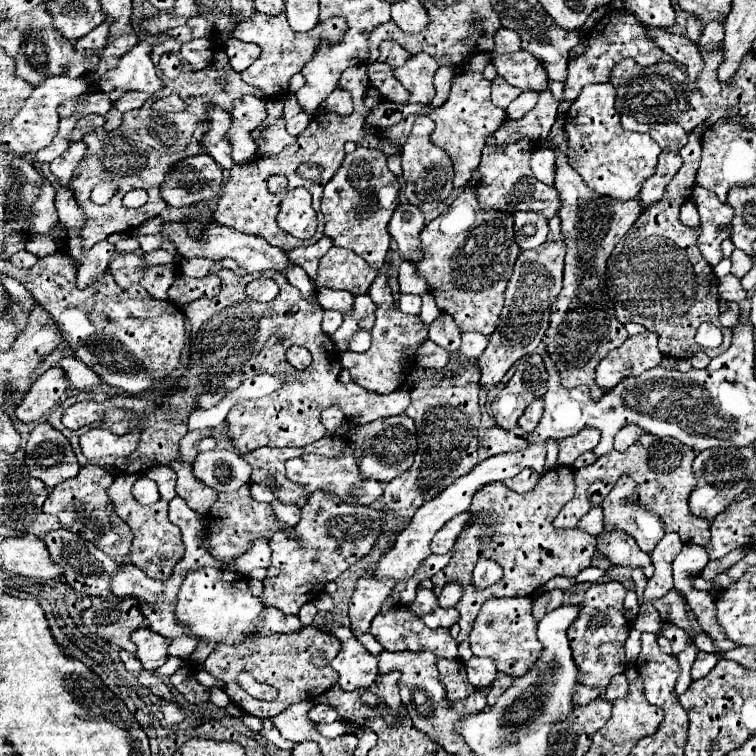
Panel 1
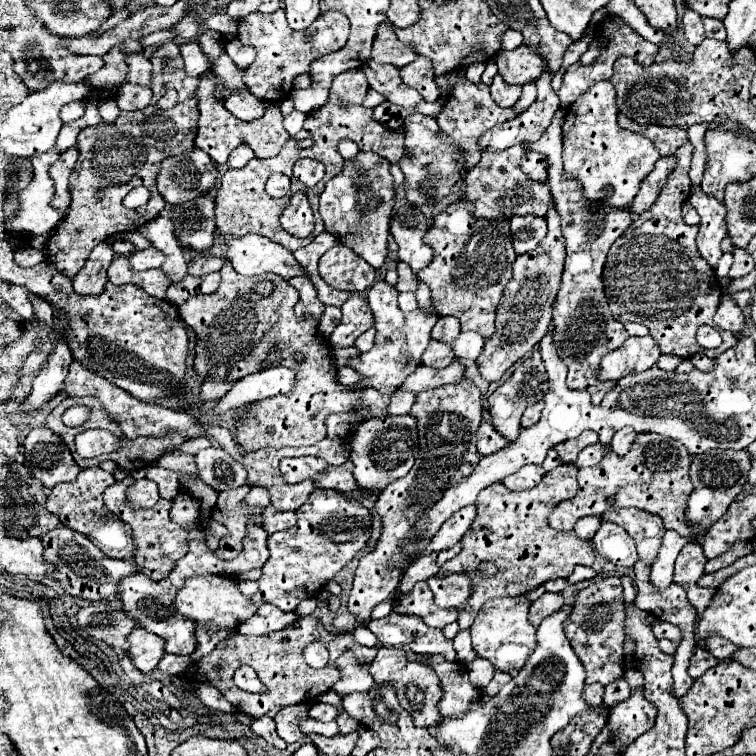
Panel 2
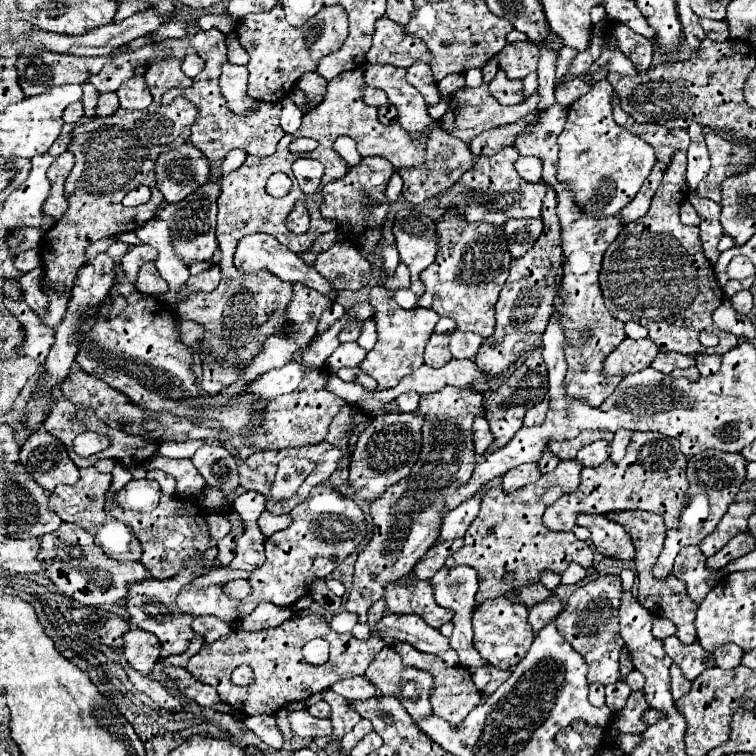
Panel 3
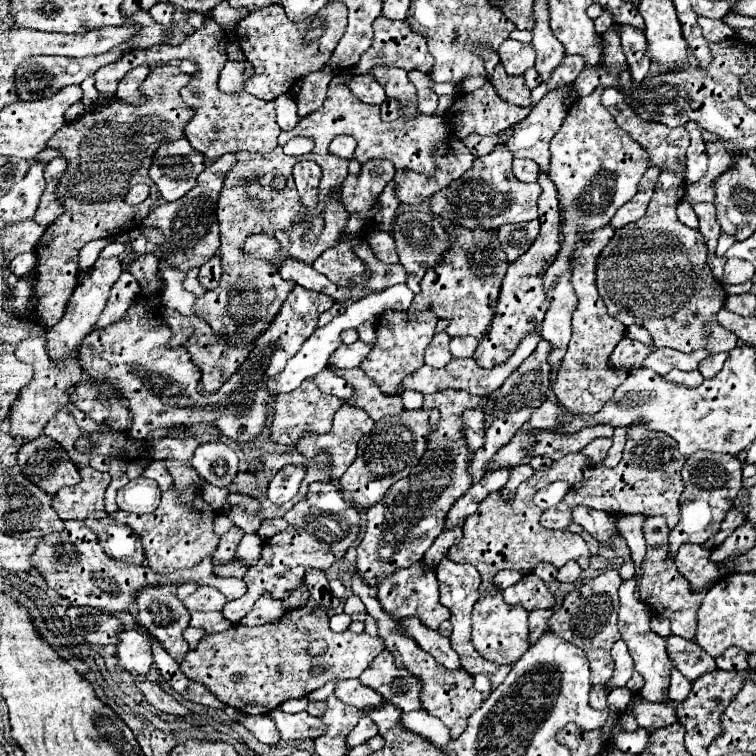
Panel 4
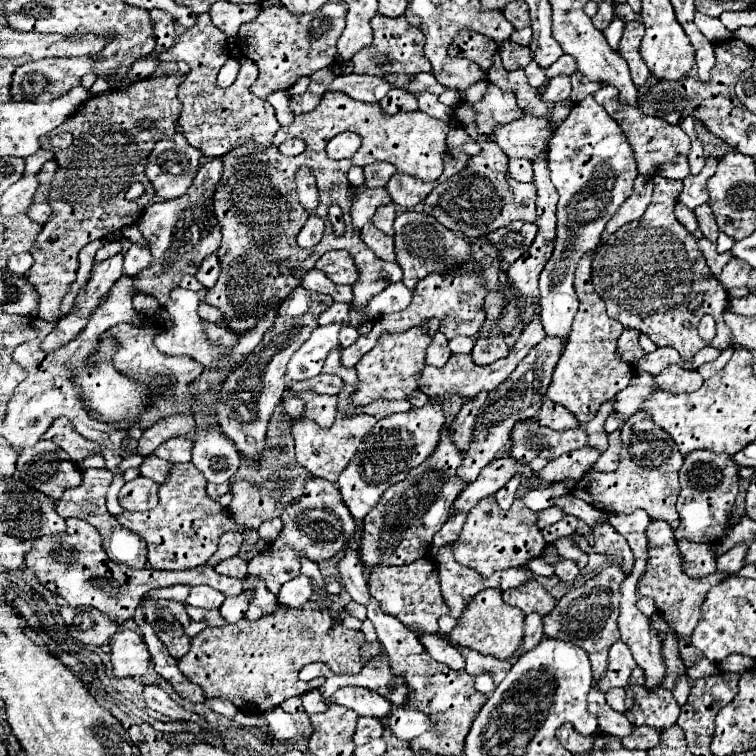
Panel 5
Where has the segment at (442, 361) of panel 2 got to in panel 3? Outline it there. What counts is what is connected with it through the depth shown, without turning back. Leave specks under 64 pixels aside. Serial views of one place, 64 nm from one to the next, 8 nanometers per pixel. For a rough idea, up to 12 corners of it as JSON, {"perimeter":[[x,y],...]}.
{"perimeter":[[432,334],[424,364],[440,368],[452,360],[446,334]]}

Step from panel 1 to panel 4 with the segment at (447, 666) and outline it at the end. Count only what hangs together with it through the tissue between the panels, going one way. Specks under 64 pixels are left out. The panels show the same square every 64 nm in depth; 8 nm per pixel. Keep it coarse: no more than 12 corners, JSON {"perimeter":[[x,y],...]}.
{"perimeter":[[352,572],[358,594],[400,668],[424,680],[422,704],[452,738],[484,696],[464,670],[448,670],[404,634],[392,634],[370,588]]}

